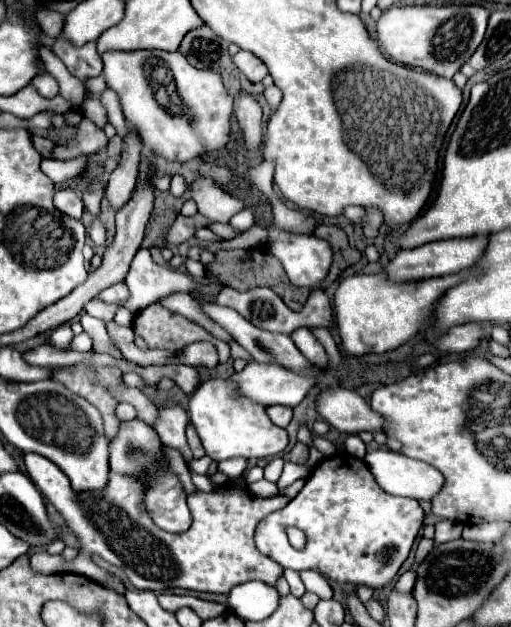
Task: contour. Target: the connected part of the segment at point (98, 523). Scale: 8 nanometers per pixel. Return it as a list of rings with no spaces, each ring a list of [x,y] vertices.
[[[25,454],[25,468],[41,494],[55,506],[69,530],[77,536],[81,544],[79,550],[99,554],[103,560],[113,562],[113,566],[125,570],[127,578],[133,580],[133,586],[139,590],[185,588],[229,594],[233,586],[247,580],[275,584],[283,574],[283,568],[275,560],[255,552],[253,534],[261,518],[289,502],[285,496],[257,498],[231,486],[217,492],[195,492],[187,498],[193,519],[191,527],[181,534],[169,534],[151,520],[143,502],[145,482],[135,476],[109,472],[109,482],[103,490],[75,492],[69,478],[51,460],[39,454]]]

